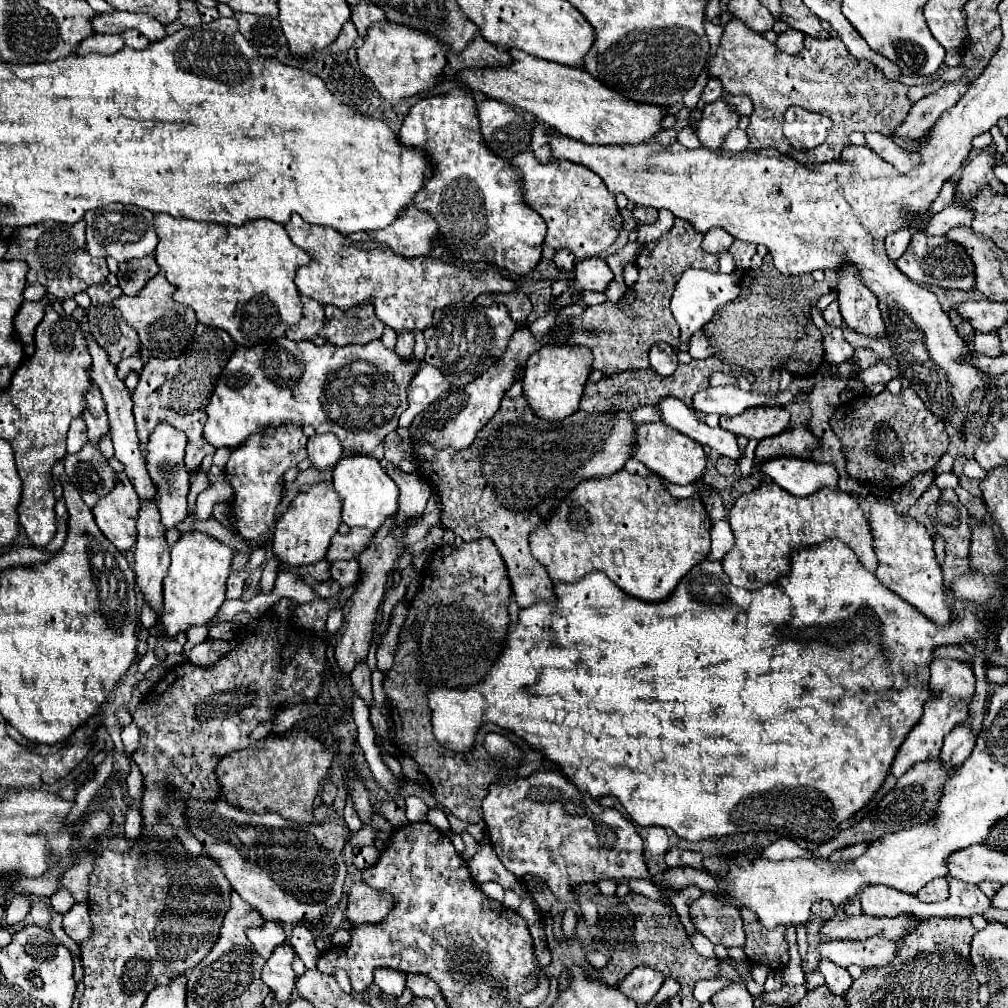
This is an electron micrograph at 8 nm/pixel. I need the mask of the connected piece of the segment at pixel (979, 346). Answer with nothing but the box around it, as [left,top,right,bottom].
[972,332,1002,356]

